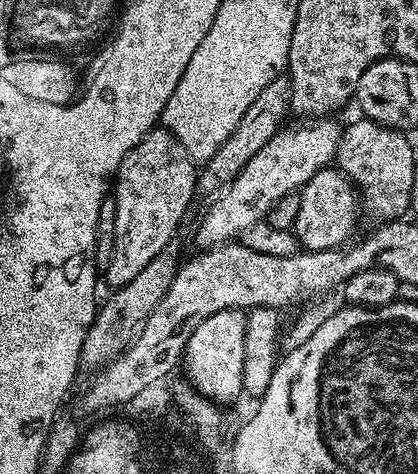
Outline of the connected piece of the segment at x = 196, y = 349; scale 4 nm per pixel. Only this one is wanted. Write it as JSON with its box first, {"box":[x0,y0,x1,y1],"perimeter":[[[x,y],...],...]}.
{"box":[184,310,246,404],"perimeter":[[[240,310],[216,312],[216,316],[208,316],[208,320],[192,332],[184,355],[184,374],[197,392],[212,403],[225,404],[243,397],[245,338],[246,314]]]}

